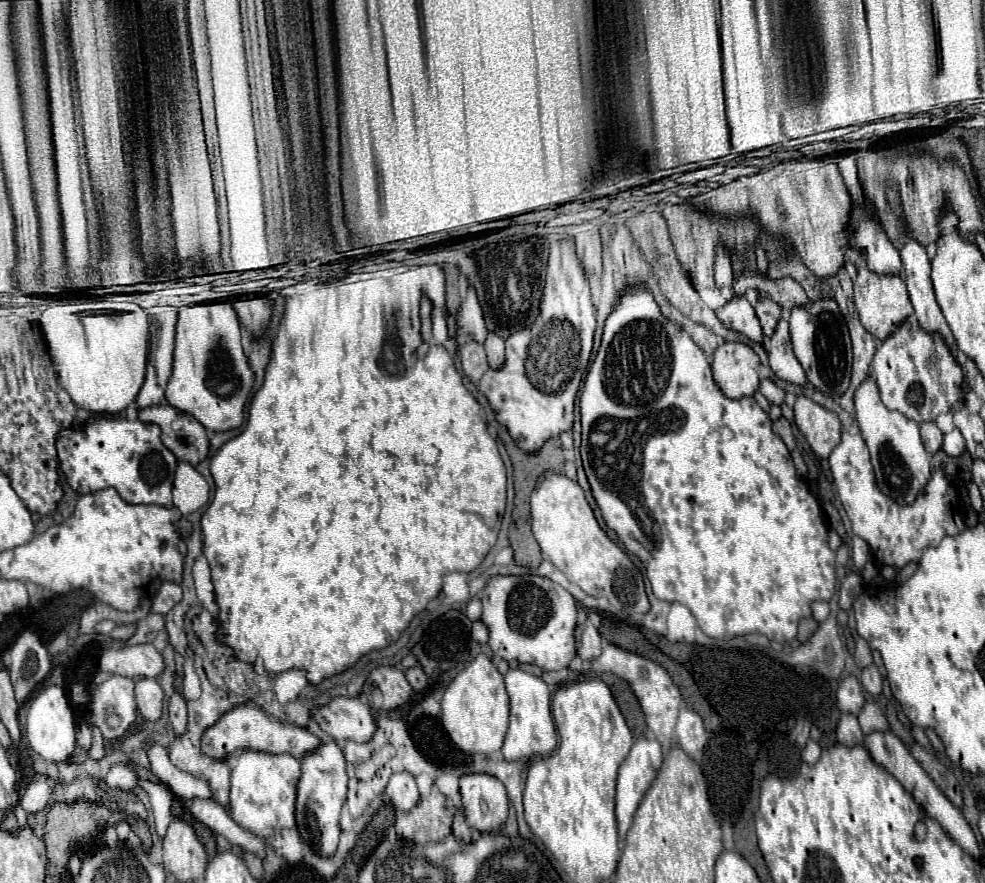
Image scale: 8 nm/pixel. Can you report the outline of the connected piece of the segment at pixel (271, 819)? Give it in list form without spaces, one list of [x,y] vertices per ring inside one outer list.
[[[244,750],[232,766],[230,816],[244,830],[268,838],[272,832],[296,827],[296,786],[300,780],[300,762],[292,754],[268,754]]]

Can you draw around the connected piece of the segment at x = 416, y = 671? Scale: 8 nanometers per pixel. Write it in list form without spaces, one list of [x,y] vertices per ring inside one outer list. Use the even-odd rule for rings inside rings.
[[[420,666],[408,668],[408,670],[406,670],[406,680],[410,682],[410,686],[412,686],[414,690],[424,690],[426,684],[428,684],[428,676],[424,674],[424,670],[422,670]]]

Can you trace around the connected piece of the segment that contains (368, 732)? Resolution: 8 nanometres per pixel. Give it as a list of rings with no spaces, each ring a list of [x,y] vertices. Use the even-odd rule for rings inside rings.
[[[334,698],[328,706],[314,710],[314,720],[332,740],[370,742],[378,730],[370,706],[360,698]]]

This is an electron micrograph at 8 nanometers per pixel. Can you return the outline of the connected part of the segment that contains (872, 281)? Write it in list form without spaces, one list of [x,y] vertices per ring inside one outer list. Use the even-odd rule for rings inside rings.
[[[866,266],[858,268],[858,278],[854,280],[854,306],[862,326],[878,340],[886,340],[914,312],[906,284],[900,276],[880,276]]]

